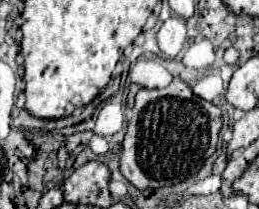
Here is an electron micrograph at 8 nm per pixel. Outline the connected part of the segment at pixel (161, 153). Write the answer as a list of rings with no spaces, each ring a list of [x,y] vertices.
[[[178,78],[162,90],[142,88],[136,94],[134,114],[128,122],[128,132],[122,144],[120,172],[138,190],[178,184],[194,176],[204,160],[214,154],[220,126],[220,108],[198,98],[190,86]]]

